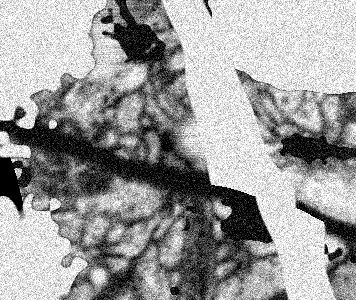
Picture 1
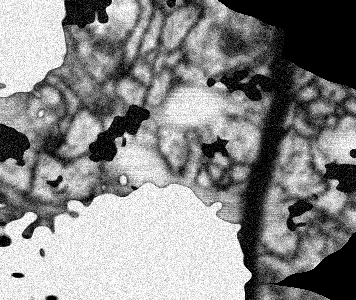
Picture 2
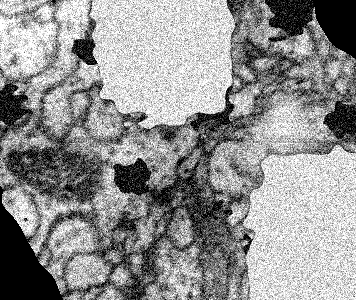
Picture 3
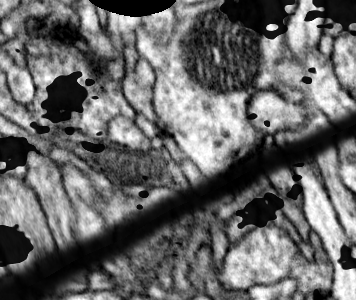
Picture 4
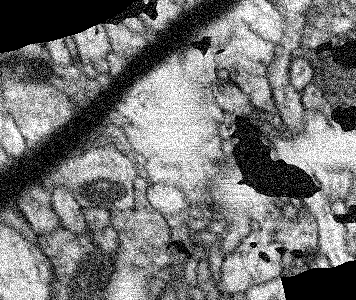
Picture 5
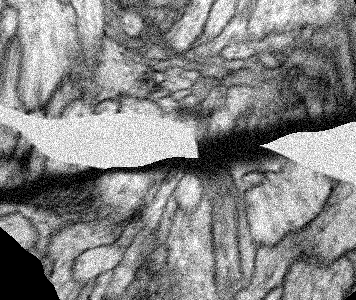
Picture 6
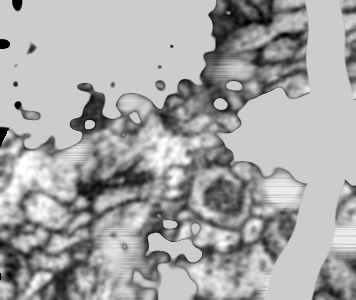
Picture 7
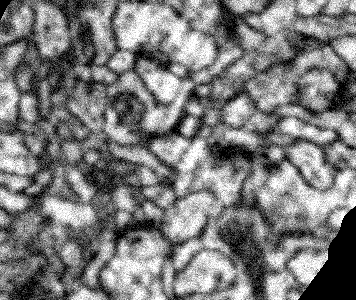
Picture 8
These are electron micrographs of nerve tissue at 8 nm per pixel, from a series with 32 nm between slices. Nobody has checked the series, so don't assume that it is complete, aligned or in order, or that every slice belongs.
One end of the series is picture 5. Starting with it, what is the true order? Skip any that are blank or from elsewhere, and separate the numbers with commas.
5, 4, 1, 3, 6, 7, 8, 2

